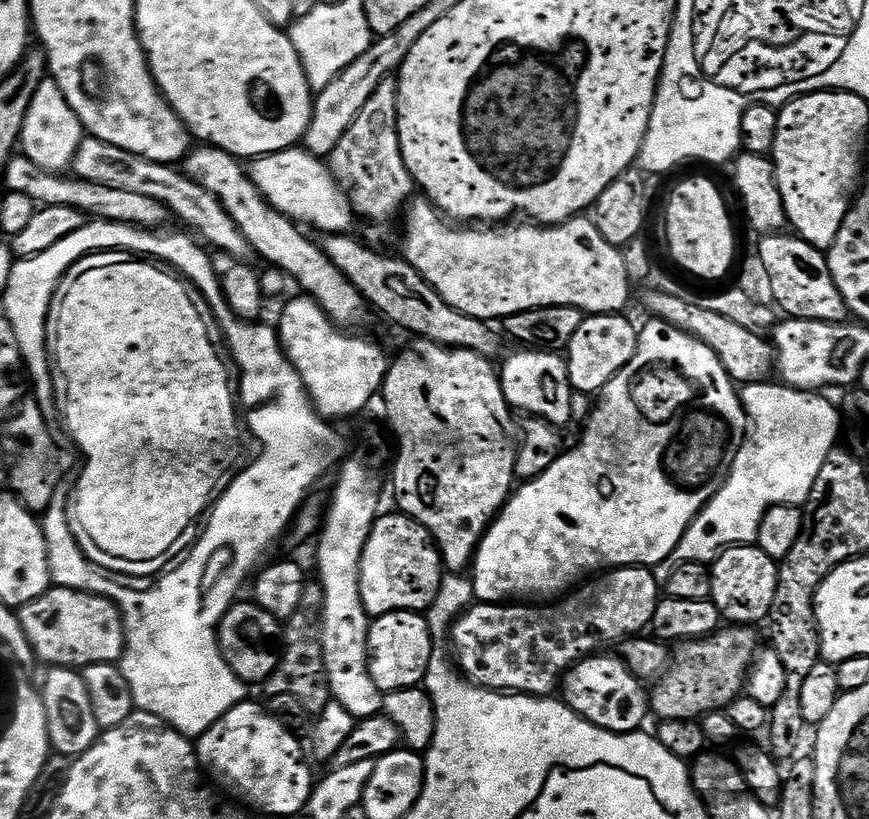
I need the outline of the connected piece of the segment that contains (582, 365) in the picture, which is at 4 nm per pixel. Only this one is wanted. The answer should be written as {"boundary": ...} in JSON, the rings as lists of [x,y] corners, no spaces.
{"boundary":[[[613,314],[610,316],[585,315],[582,326],[570,338],[566,349],[566,359],[568,361],[568,377],[573,389],[577,393],[592,392],[598,394],[634,358],[636,349],[636,338],[638,335],[637,325],[632,325],[627,320],[627,315]]]}

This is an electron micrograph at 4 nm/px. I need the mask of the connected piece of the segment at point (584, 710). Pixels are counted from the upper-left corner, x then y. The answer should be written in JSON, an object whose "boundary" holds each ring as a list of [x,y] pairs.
{"boundary":[[[593,654],[576,661],[567,672],[564,673],[558,689],[564,705],[574,710],[586,722],[598,726],[607,732],[639,732],[645,727],[644,719],[650,716],[650,696],[639,676],[636,676],[625,660],[619,655],[602,656]]]}

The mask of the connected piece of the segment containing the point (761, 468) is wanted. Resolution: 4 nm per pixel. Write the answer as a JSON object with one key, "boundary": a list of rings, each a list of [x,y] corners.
{"boundary":[[[765,382],[763,384],[745,384],[739,389],[740,401],[744,404],[744,412],[748,415],[751,428],[750,435],[745,439],[744,444],[736,452],[736,457],[732,463],[732,471],[728,473],[728,481],[718,490],[718,494],[714,494],[714,498],[705,508],[694,518],[694,522],[686,530],[686,534],[682,534],[682,542],[678,542],[678,546],[670,554],[670,558],[666,558],[661,564],[657,564],[654,573],[656,580],[660,586],[663,586],[670,578],[670,574],[674,574],[674,570],[686,562],[698,562],[699,564],[711,565],[716,557],[726,548],[735,548],[737,546],[752,546],[756,544],[758,538],[758,526],[762,526],[762,518],[776,504],[794,504],[803,506],[807,504],[810,498],[810,490],[814,490],[814,482],[818,478],[818,474],[822,470],[822,466],[826,462],[826,458],[837,447],[840,436],[840,420],[842,421],[842,412],[839,407],[837,409],[830,401],[827,395],[821,394],[816,390],[805,390],[803,388],[790,388],[783,382]]]}

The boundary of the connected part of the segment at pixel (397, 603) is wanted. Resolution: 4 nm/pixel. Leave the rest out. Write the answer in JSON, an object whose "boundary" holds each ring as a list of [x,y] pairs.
{"boundary":[[[403,514],[381,515],[370,530],[370,538],[360,559],[360,597],[369,617],[385,616],[391,612],[419,612],[431,608],[440,589],[442,561],[440,549],[430,533],[416,520]]]}

